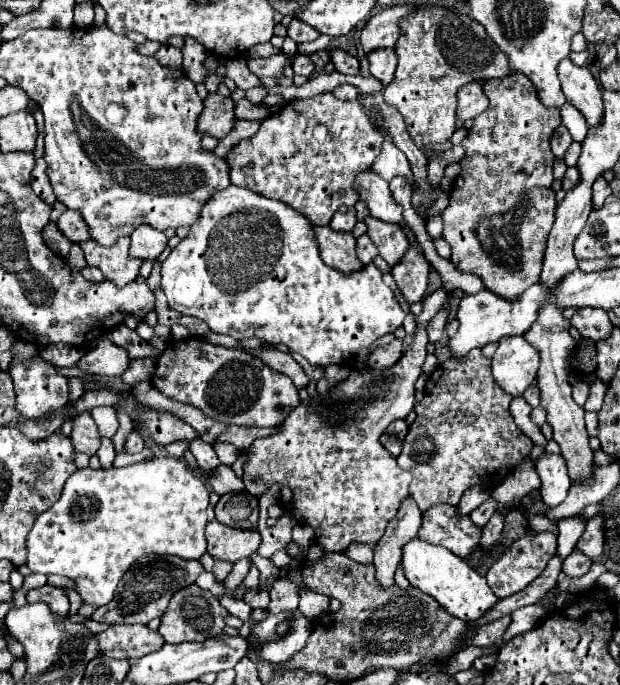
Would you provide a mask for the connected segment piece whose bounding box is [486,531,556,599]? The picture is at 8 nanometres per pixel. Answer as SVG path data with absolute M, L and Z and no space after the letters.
M544 531L544 533L526 533L522 539L514 541L486 571L486 581L490 585L490 589L498 595L498 597L510 597L514 593L518 593L520 589L528 587L548 565L550 557L556 553L556 535L552 531Z

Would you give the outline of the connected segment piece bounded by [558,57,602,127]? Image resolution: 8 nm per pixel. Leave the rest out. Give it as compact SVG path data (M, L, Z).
M570 57L560 61L558 77L562 83L562 91L588 121L590 127L598 125L602 119L602 93L586 67L578 67Z

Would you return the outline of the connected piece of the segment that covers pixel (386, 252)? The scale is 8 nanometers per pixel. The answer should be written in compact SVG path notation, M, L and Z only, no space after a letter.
M370 215L364 219L364 223L368 227L368 237L372 239L372 243L376 243L380 251L380 257L390 267L394 267L400 261L400 257L404 257L406 249L410 247L402 227L398 223L384 223Z

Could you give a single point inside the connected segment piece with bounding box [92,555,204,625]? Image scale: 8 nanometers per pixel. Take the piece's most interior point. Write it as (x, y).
(144, 592)

